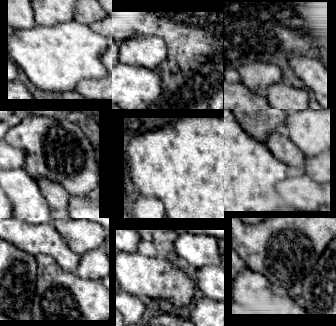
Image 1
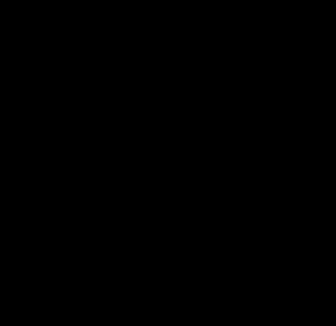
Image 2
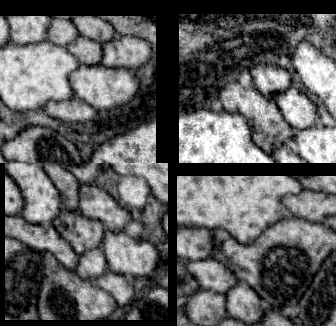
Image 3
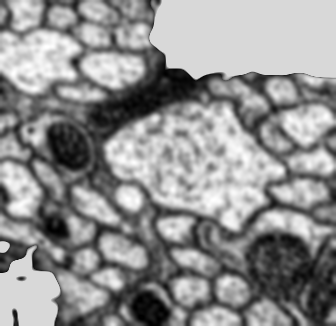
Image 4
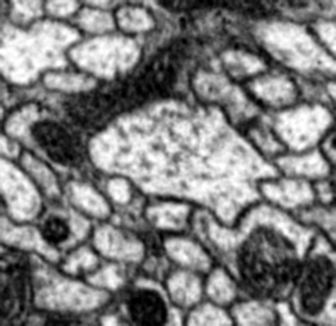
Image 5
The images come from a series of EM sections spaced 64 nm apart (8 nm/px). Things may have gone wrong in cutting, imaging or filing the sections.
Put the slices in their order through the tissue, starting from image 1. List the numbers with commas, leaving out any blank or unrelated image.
1, 3, 4, 5

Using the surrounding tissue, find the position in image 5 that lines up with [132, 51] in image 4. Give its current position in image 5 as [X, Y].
[136, 38]

